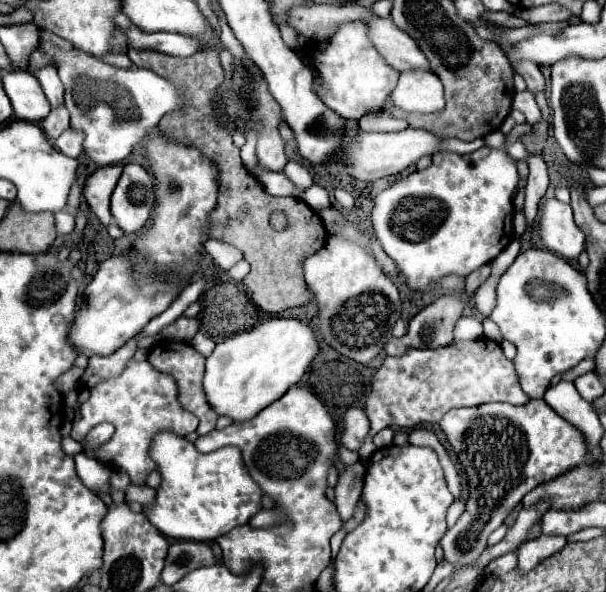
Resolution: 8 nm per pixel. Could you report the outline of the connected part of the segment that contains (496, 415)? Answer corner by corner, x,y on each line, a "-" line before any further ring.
532,398
522,406
494,402
458,408
446,412
438,424
468,476
466,510
440,540
444,558
454,566
474,562
486,550
488,534
504,522
524,494
562,472
586,464
590,456
584,434
558,416
542,398

